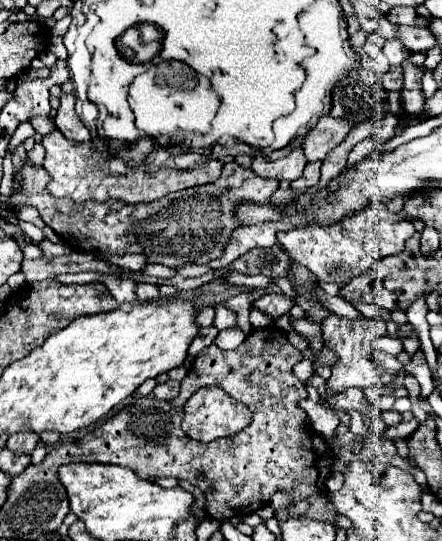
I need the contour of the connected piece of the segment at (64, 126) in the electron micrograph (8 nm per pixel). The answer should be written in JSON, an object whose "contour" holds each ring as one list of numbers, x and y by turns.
{"contour":[[62,94,60,96,60,108,58,108,58,114,54,118,56,122,56,128,70,140,74,142,84,142,84,140,90,140,90,132,88,128,80,122,80,118,76,116,74,112,74,94]]}

